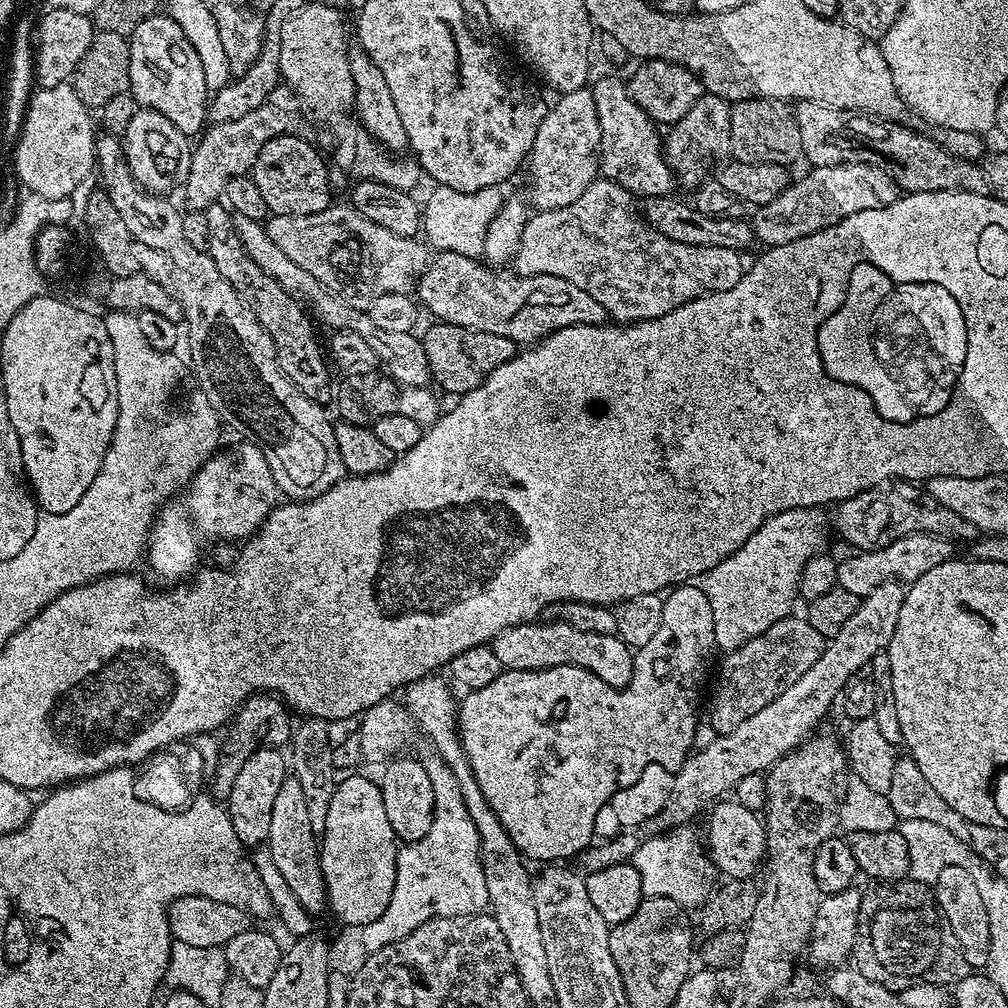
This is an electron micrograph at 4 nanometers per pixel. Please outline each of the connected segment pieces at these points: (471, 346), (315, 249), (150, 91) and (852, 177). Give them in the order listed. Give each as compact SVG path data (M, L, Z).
M432 322L422 339L435 387L445 388L448 392L456 392L455 394L474 390L502 362L514 358L518 351L517 344L510 338L498 338L498 334L486 334L482 330L470 330L466 326L443 322Z
M333 203L318 214L269 215L264 229L270 242L274 242L274 246L280 247L291 260L298 262L298 266L302 266L302 270L314 274L318 282L322 282L335 296L342 298L350 306L367 310L370 302L374 302L374 298L379 298L382 294L411 293L421 273L428 268L429 245L410 236L390 234L390 230L378 226L378 222L370 222L370 218L362 218L362 214L358 214L356 208L344 204Z
M167 14L151 16L146 18L146 22L138 22L138 26L134 26L132 35L128 37L128 45L130 46L128 91L132 93L137 105L140 108L154 110L156 115L162 118L170 118L170 122L178 126L183 136L195 137L209 119L210 93L206 86L206 76L202 74L202 62L199 61L198 54L194 54L194 46L190 46L186 34L182 34L182 26L178 26L178 22L174 22L174 18Z
M879 163L873 164L822 164L813 167L812 172L805 174L801 180L793 179L788 189L778 198L759 205L756 212L751 213L750 223L752 234L757 241L761 240L764 248L774 246L786 246L786 242L798 242L798 238L806 238L810 234L818 234L818 230L826 230L826 226L834 226L842 222L842 218L850 218L850 214L858 214L862 210L882 210L890 206L895 200L899 200L902 189L896 185L896 181L890 172L884 171Z

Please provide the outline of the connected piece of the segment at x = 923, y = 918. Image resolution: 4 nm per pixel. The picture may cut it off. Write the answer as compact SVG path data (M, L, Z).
M905 878L891 882L880 882L862 895L862 906L858 910L856 927L856 950L854 967L873 982L881 983L895 993L919 984L943 984L954 986L962 978L970 975L970 969L950 922L940 912L936 904L936 893L927 884Z

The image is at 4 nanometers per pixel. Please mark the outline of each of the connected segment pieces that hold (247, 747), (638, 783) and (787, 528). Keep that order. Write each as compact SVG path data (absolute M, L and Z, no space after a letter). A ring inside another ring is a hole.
M257 694L244 703L243 708L230 721L230 727L227 729L228 737L220 748L216 769L212 772L210 792L215 799L221 802L227 801L230 786L234 786L234 778L238 778L238 770L242 770L250 754L254 754L260 748L283 749L291 741L294 731L294 720L291 718L293 719L288 705L276 694Z
M887 580L882 582L882 586L870 590L870 594L861 599L858 610L854 610L853 616L843 624L842 630L838 630L838 634L830 638L830 643L814 666L811 666L810 670L807 670L806 674L794 682L789 689L778 694L768 705L762 705L756 714L746 718L736 729L724 735L717 735L716 740L710 742L710 746L693 751L678 771L671 772L662 766L651 764L641 770L633 784L619 788L598 810L596 836L600 838L605 836L608 841L605 844L596 842L584 849L582 861L584 860L585 869L588 872L597 872L606 866L625 863L642 841L677 826L687 825L692 822L688 820L694 819L700 811L703 813L713 802L727 797L735 789L736 784L742 782L742 778L755 772L767 773L768 769L777 764L787 752L800 747L816 729L819 729L816 727L819 726L820 719L831 710L835 700L837 703L849 678L867 669L878 653L888 651L890 638L894 638L894 626L898 626L898 614L902 610L905 591L905 585L898 580Z
M795 508L774 514L730 558L704 573L702 587L714 613L714 638L721 653L734 651L793 611L802 566L823 549L828 532L830 536L829 517L822 513L820 508Z

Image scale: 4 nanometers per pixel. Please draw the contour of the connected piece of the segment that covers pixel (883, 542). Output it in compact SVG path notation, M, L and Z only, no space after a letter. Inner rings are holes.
M892 482L887 486L871 488L854 498L839 501L834 511L835 535L837 532L846 543L853 544L853 549L862 552L890 546L890 542L898 542L898 538L919 532L941 536L953 542L971 542L978 536L974 522L966 522L966 518L954 514L954 510L942 506L938 498L912 482Z

